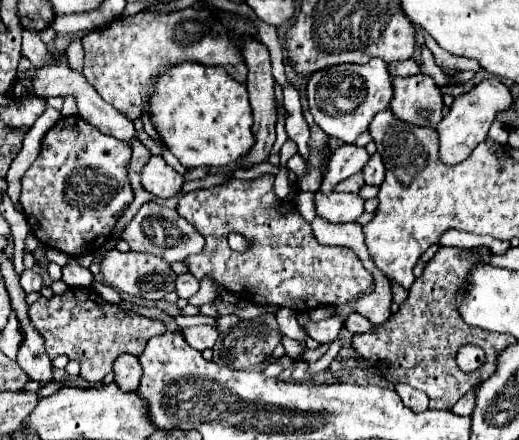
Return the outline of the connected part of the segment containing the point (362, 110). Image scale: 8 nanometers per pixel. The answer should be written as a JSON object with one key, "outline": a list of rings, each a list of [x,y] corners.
{"outline":[[[378,58],[370,60],[364,66],[340,64],[334,68],[326,68],[326,72],[316,72],[314,76],[310,76],[306,84],[306,96],[314,122],[328,136],[338,138],[344,144],[352,144],[362,132],[368,130],[374,114],[390,106],[392,78],[386,72],[386,62]]]}

